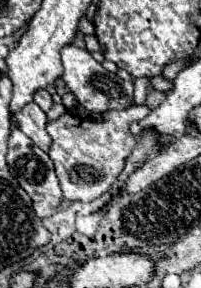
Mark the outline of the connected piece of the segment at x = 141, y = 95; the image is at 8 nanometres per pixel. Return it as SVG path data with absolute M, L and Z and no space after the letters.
M137 77L133 83L135 83L135 103L137 103L137 105L143 105L147 93L151 91L151 79L147 79L147 77Z

